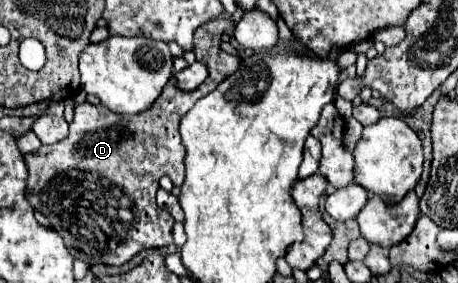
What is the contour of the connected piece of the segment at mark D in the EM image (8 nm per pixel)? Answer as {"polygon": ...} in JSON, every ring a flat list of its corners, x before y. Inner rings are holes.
{"polygon":[[221,16,197,28,193,52,205,62,209,76,193,92,181,92,174,77,165,85,157,102,145,114,113,114,105,106,89,102,75,106,75,120,69,136,53,146,41,146,33,154,25,154,29,168,27,200,49,218,73,258,93,264,121,266,147,248,161,248,173,242,173,216,155,204,161,176,171,176,180,187,185,178,185,146,179,134,179,122,191,106,207,96,215,86,233,75,241,59,219,48,225,28,235,24],[213,62,213,66,211,66]]}

